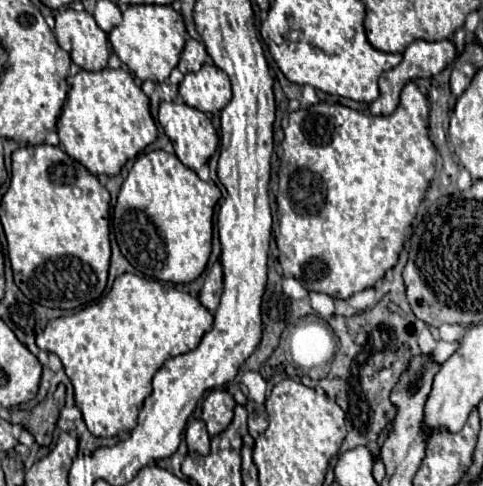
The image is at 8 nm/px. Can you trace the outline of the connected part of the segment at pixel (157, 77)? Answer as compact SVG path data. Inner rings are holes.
M128 5L122 23L108 33L108 39L118 59L140 81L162 83L168 79L170 71L178 65L186 41L186 29L182 15L176 13L170 5Z

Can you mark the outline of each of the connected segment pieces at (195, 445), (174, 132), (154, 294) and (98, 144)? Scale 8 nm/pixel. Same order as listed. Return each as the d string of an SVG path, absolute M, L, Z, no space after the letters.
M190 421L186 427L186 445L188 451L198 453L198 455L208 455L210 453L210 437L202 421Z
M160 103L158 121L164 127L164 133L170 137L178 159L194 171L200 169L218 147L218 133L214 129L212 121L202 111L198 111L186 103Z
M132 273L116 277L112 289L100 299L78 310L74 315L48 321L46 329L36 337L42 351L56 353L72 381L76 407L82 411L86 427L96 437L114 437L120 431L132 431L138 423L138 413L146 395L152 391L150 381L166 359L178 357L198 347L204 333L212 329L212 313L198 299L184 291L164 287L158 281L148 281Z
M126 69L76 73L56 123L62 149L82 163L92 175L118 175L124 163L144 151L144 147L158 135L148 103L148 97Z

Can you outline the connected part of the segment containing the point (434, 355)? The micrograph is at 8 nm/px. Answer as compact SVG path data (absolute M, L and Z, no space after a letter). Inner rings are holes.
M439 341L431 353L431 359L439 364L448 360L460 347L460 343Z

